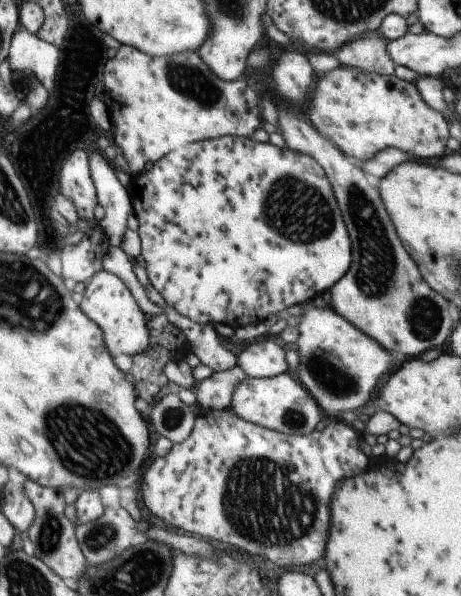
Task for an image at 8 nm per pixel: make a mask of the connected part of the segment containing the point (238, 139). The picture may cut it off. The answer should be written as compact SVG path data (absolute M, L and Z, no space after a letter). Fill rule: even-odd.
M242 136L197 140L162 156L153 163L150 171L143 170L136 174L130 179L125 190L131 203L131 212L138 221L136 233L139 236L149 284L160 293L166 305L194 323L214 327L224 324L234 330L236 327L263 321L270 313L280 314L280 311L284 311L288 305L306 303L321 296L325 291L329 291L350 267L350 239L344 229L336 199L324 177L323 169L312 157L290 148L278 148L269 142L258 142Z

